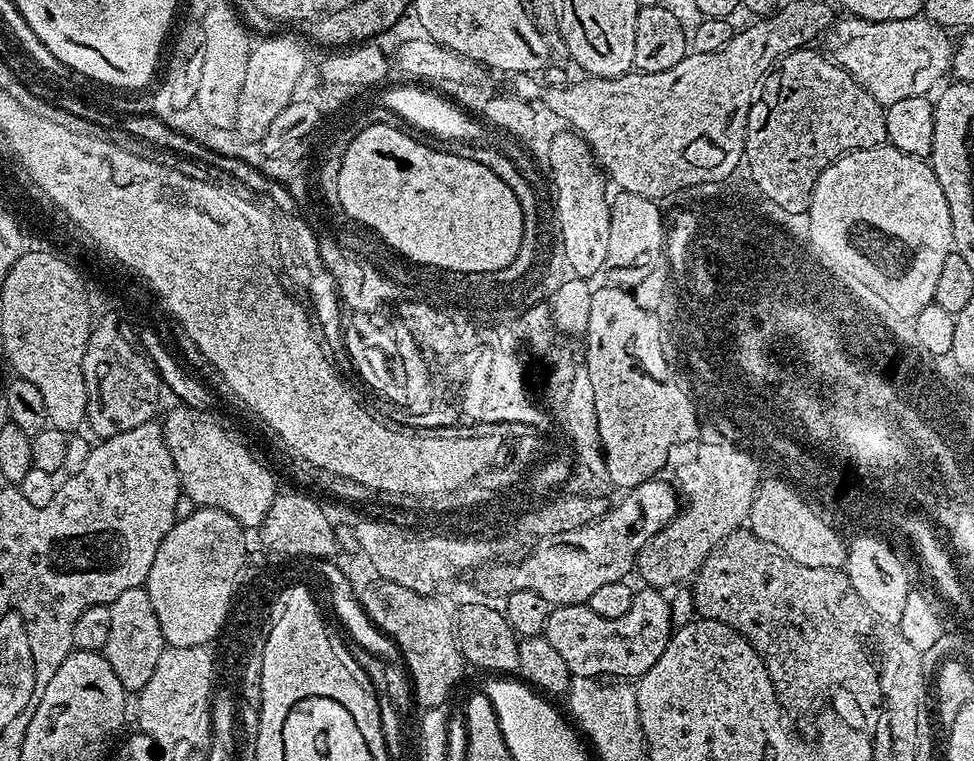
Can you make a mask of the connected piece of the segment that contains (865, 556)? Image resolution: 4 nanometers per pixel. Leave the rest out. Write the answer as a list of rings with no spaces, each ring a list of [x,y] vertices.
[[[860,536],[847,545],[848,558],[846,571],[854,590],[862,594],[866,606],[874,610],[879,620],[884,620],[893,626],[899,625],[902,610],[906,610],[906,600],[914,591],[914,584],[908,577],[908,568],[904,560],[884,540],[876,536]]]

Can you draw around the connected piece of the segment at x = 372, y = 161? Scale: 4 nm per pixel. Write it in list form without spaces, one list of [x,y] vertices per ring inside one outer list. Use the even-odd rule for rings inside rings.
[[[372,124],[361,129],[350,142],[342,158],[338,191],[344,196],[343,205],[352,216],[376,224],[391,245],[416,256],[416,260],[436,260],[436,264],[452,264],[452,268],[480,268],[498,271],[508,268],[518,254],[523,238],[523,222],[518,211],[518,198],[510,186],[496,177],[486,166],[471,161],[467,154],[455,156],[439,152],[423,144],[403,127]]]

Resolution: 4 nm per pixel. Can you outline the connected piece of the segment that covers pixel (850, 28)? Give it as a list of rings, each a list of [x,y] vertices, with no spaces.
[[[845,15],[844,20],[837,19],[822,37],[822,48],[838,66],[842,66],[862,85],[879,104],[885,106],[902,102],[902,98],[928,96],[931,88],[952,67],[954,40],[951,40],[949,29],[942,28],[927,18],[914,20],[891,20],[890,22],[870,22],[857,16]]]

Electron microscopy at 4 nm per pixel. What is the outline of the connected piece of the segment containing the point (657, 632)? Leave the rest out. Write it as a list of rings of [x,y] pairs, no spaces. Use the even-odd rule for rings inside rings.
[[[644,586],[622,618],[602,618],[585,604],[558,605],[548,614],[543,635],[562,654],[573,676],[639,678],[662,658],[674,631],[672,605],[661,589]]]

